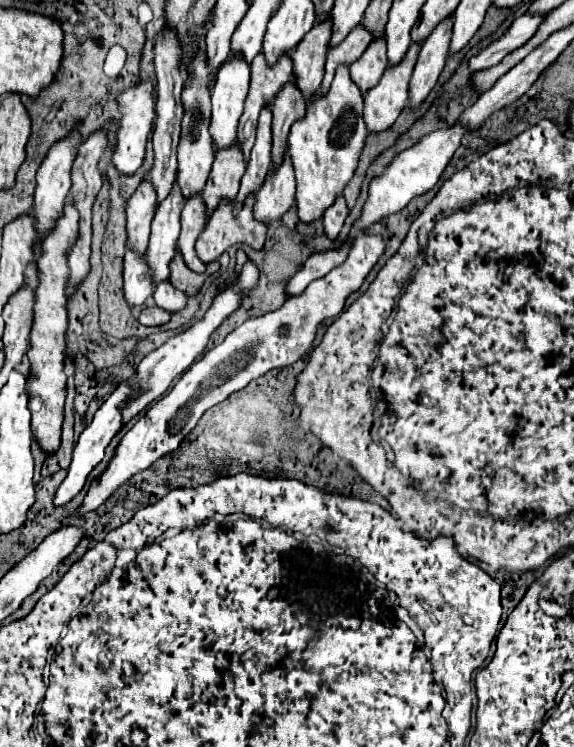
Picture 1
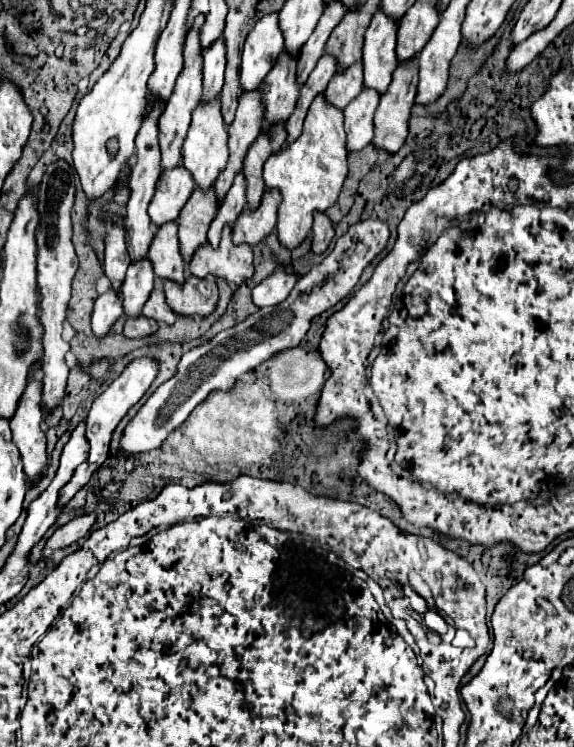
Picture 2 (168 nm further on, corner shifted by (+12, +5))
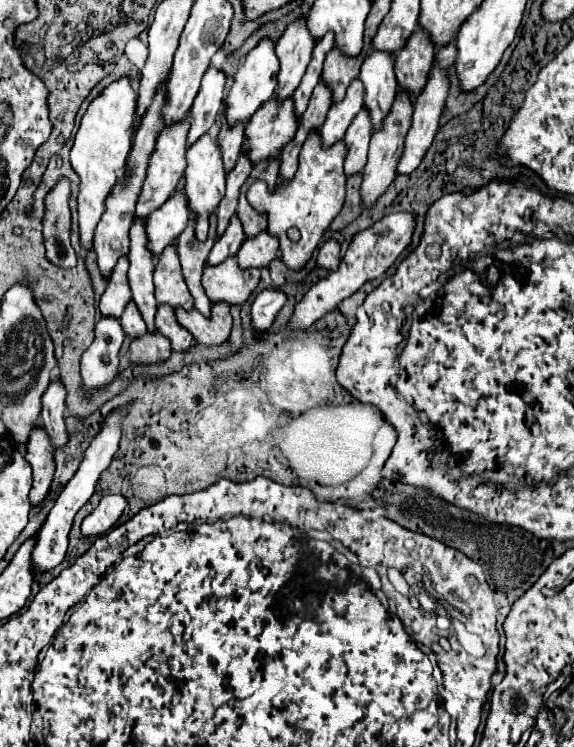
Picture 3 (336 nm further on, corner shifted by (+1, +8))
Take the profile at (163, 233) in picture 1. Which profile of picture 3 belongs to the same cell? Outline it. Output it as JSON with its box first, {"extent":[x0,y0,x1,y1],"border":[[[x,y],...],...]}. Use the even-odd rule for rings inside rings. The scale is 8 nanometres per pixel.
{"extent":[121,300,147,338],"border":[[[131,300],[127,306],[125,306],[125,312],[121,314],[121,326],[125,330],[125,334],[129,334],[131,338],[135,336],[141,336],[147,332],[147,326],[145,326],[145,320],[137,308],[137,304]]]}

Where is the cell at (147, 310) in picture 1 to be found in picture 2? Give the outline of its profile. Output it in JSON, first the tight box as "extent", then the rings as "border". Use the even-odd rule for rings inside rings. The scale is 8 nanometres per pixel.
{"extent":[124,315,156,339],"border":[[[140,315],[138,319],[126,319],[124,333],[126,333],[130,339],[154,335],[154,333],[156,333],[156,321],[154,321],[154,319],[146,319],[146,317],[142,317],[142,315]]]}

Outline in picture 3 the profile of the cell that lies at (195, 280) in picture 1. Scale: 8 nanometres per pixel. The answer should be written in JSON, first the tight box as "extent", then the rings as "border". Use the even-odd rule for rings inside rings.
{"extent":[175,302,231,346],"border":[[[217,302],[211,306],[211,316],[201,316],[201,312],[197,308],[193,308],[191,312],[187,312],[185,308],[175,308],[175,316],[181,322],[183,328],[187,328],[195,342],[205,344],[205,346],[213,346],[213,344],[221,344],[229,338],[229,330],[231,330],[231,314],[229,314],[229,304],[225,302]]]}

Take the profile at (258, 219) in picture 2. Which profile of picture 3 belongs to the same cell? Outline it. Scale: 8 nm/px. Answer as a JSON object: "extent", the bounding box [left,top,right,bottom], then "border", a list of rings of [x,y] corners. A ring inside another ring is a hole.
{"extent":[237,230,279,268],"border":[[[269,230],[259,232],[253,238],[245,238],[237,252],[237,260],[241,268],[263,268],[267,266],[279,252],[279,240],[277,236],[269,234]]]}

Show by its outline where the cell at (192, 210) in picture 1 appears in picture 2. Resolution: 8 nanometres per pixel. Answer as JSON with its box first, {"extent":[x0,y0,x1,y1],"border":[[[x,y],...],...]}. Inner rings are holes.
{"extent":[148,223,184,283],"border":[[[166,223],[158,229],[148,259],[154,267],[158,279],[170,279],[174,283],[184,283],[184,261],[178,251],[178,227],[176,223]]]}

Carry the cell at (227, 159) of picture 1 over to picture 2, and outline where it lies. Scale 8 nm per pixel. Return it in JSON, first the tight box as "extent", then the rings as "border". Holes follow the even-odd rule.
{"extent":[178,187,218,269],"border":[[[214,187],[208,189],[206,193],[204,191],[194,191],[188,199],[188,203],[184,205],[184,209],[180,211],[180,217],[178,217],[178,241],[180,241],[180,253],[182,253],[182,259],[186,263],[186,269],[188,269],[188,263],[194,255],[194,251],[198,247],[202,247],[206,243],[206,231],[214,219],[218,211],[218,205],[216,205],[216,195],[214,195]]]}

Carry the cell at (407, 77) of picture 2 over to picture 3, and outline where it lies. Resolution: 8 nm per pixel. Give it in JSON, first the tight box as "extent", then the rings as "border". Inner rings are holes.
{"extent":[361,92,413,208],"border":[[[397,92],[397,98],[395,98],[389,114],[385,116],[381,128],[375,130],[373,138],[371,138],[369,160],[367,160],[367,166],[363,168],[363,184],[361,184],[361,196],[363,196],[365,208],[369,208],[381,196],[381,192],[385,192],[385,188],[393,182],[393,178],[397,174],[397,162],[399,162],[401,152],[405,148],[405,136],[411,128],[411,116],[413,116],[411,94],[409,92]]]}

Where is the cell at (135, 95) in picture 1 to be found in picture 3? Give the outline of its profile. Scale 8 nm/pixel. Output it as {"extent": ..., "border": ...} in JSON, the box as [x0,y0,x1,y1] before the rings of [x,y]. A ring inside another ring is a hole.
{"extent":[71,74,137,250],"border":[[[129,74],[121,76],[119,80],[111,82],[87,108],[85,116],[81,118],[81,126],[75,134],[75,142],[71,148],[71,166],[81,178],[79,190],[79,234],[83,250],[93,246],[93,230],[105,210],[105,196],[109,188],[121,176],[121,168],[125,168],[125,160],[133,146],[135,134],[135,118],[137,118],[137,82]]]}

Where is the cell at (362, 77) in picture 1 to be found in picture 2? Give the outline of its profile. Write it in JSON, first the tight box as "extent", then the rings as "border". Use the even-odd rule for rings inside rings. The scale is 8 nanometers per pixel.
{"extent":[324,63,362,109],"border":[[[362,63],[350,65],[346,71],[336,73],[328,83],[324,97],[330,105],[344,109],[352,99],[356,99],[362,91]]]}

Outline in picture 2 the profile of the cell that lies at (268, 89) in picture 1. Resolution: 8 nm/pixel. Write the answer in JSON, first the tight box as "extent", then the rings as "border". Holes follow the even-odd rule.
{"extent":[214,91,262,205],"border":[[[250,91],[238,99],[238,109],[236,109],[236,119],[228,127],[228,165],[220,173],[220,177],[214,183],[218,205],[224,203],[224,197],[228,189],[232,187],[234,177],[242,171],[242,161],[250,149],[250,145],[256,141],[260,135],[262,127],[262,101],[260,101],[260,91]]]}

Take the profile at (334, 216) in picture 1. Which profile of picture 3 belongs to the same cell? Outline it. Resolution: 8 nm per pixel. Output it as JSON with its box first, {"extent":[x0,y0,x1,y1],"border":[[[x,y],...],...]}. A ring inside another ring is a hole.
{"extent":[317,238,339,270],"border":[[[329,238],[323,242],[323,246],[319,248],[319,256],[317,256],[317,266],[319,268],[327,268],[327,270],[335,270],[339,262],[339,242]]]}

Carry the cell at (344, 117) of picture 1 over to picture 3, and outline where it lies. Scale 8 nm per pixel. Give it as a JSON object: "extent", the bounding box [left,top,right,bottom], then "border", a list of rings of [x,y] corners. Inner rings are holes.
{"extent":[247,130,347,270],"border":[[[313,130],[305,140],[301,154],[299,154],[299,168],[291,180],[279,180],[275,190],[269,190],[265,182],[255,182],[249,192],[247,200],[259,212],[267,212],[269,226],[267,230],[279,236],[281,242],[281,258],[291,270],[299,270],[311,258],[313,250],[317,248],[321,236],[329,228],[331,220],[341,212],[347,194],[347,176],[343,172],[345,162],[345,142],[339,140],[333,146],[323,146],[319,130]],[[289,228],[297,228],[301,238],[291,242],[287,236]]]}

